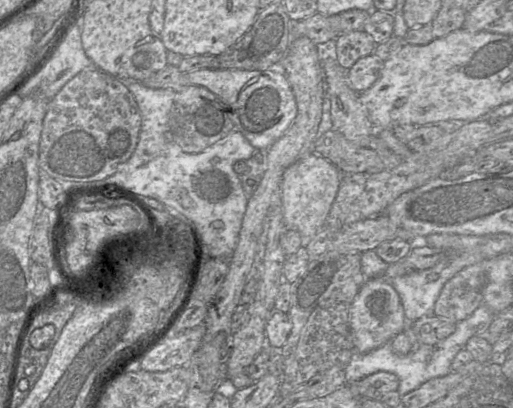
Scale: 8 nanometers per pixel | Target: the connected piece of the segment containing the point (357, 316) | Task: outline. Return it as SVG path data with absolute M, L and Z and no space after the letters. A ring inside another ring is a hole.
M382 278L366 279L349 308L349 326L355 351L368 353L390 343L407 327L407 320L399 295L390 281Z

